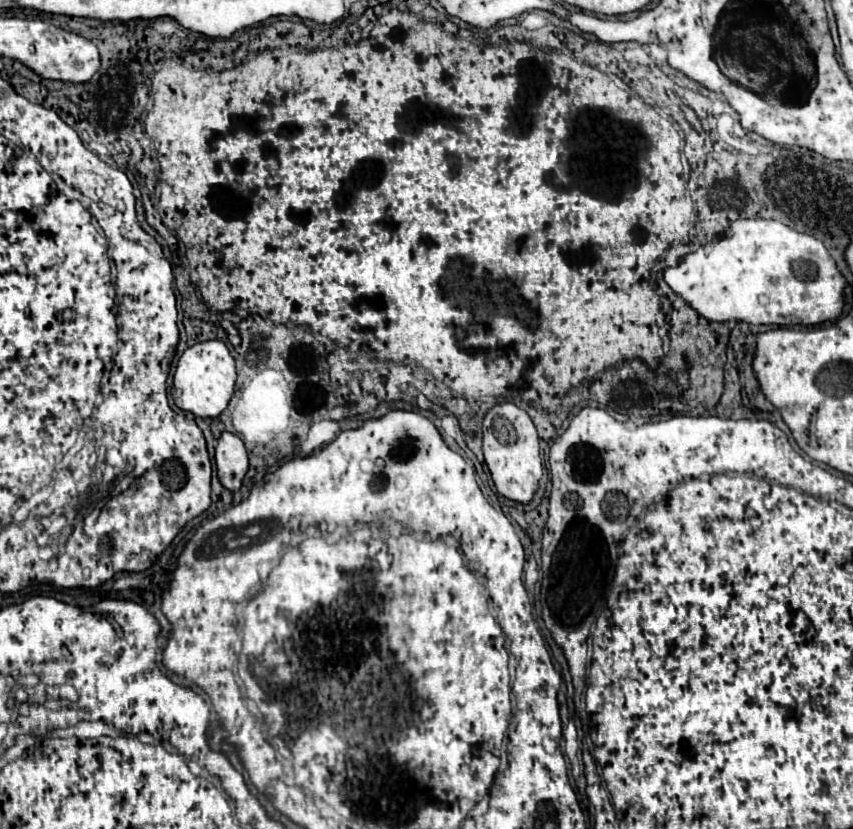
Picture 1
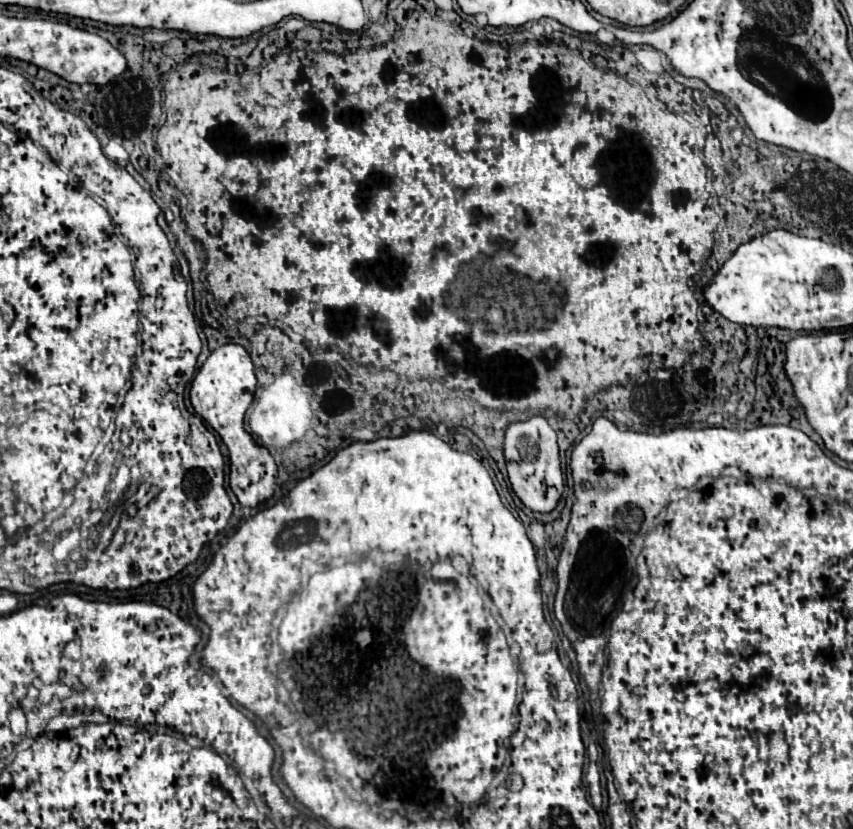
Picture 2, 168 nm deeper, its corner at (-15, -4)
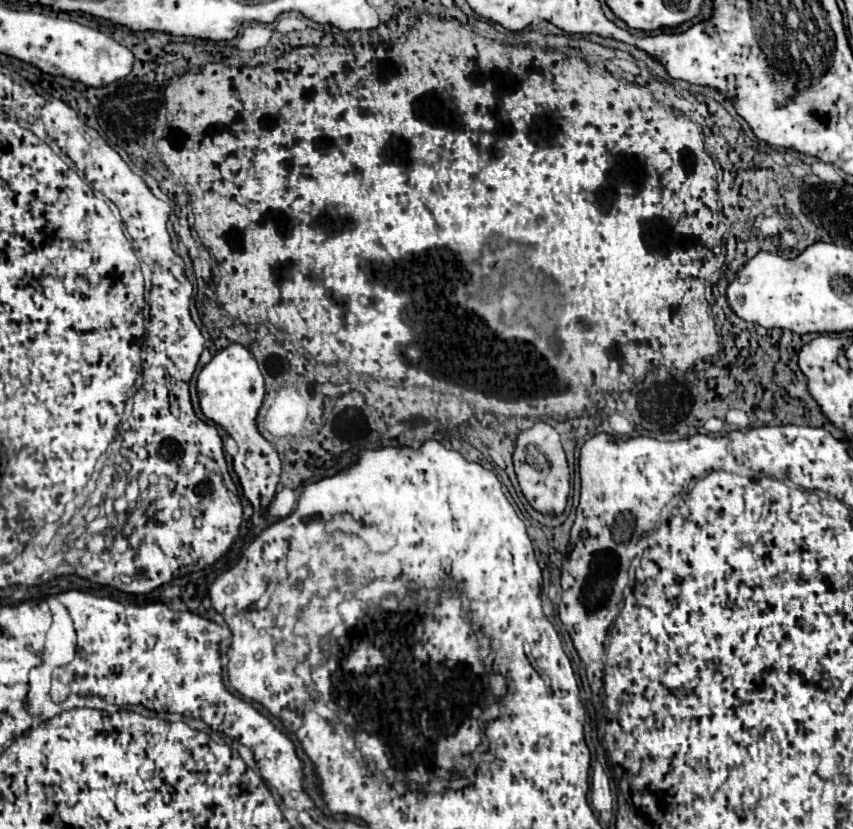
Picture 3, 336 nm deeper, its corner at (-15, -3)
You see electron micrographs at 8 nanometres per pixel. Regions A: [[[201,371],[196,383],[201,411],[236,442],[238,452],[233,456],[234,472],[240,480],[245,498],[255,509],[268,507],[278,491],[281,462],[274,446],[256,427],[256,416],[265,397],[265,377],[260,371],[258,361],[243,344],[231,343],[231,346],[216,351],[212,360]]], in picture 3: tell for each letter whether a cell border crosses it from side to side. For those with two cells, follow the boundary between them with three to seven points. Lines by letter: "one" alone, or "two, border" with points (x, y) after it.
A: one

